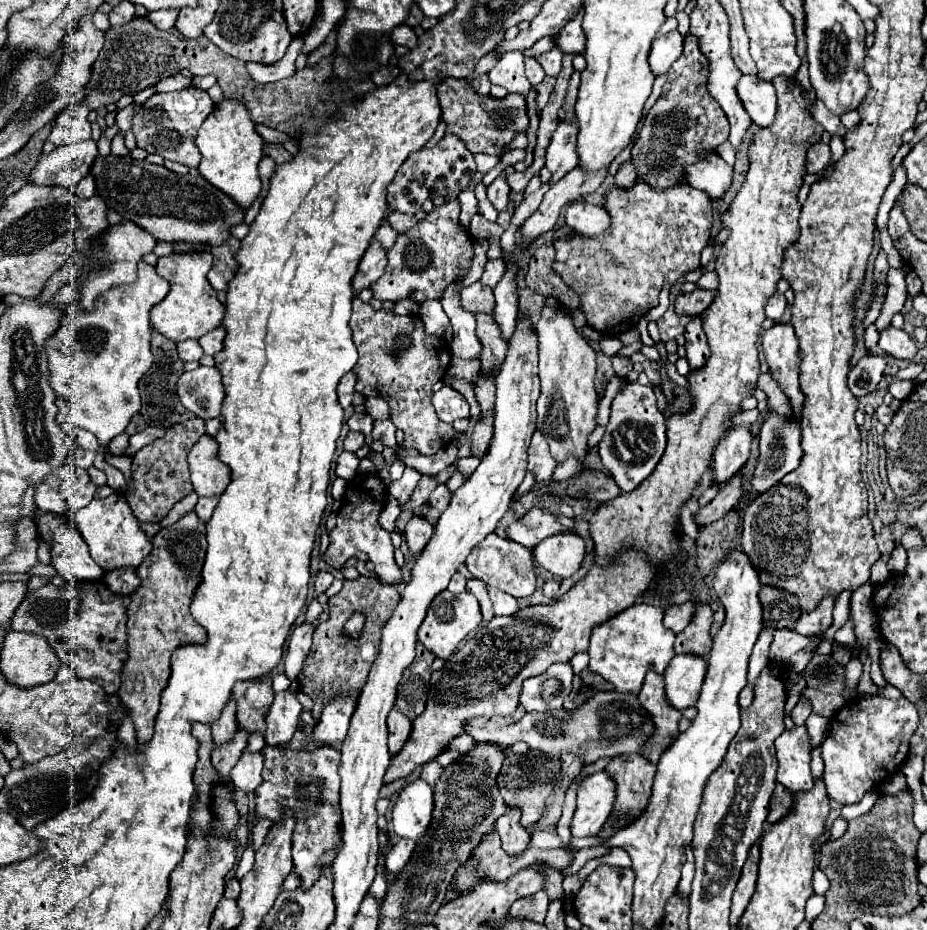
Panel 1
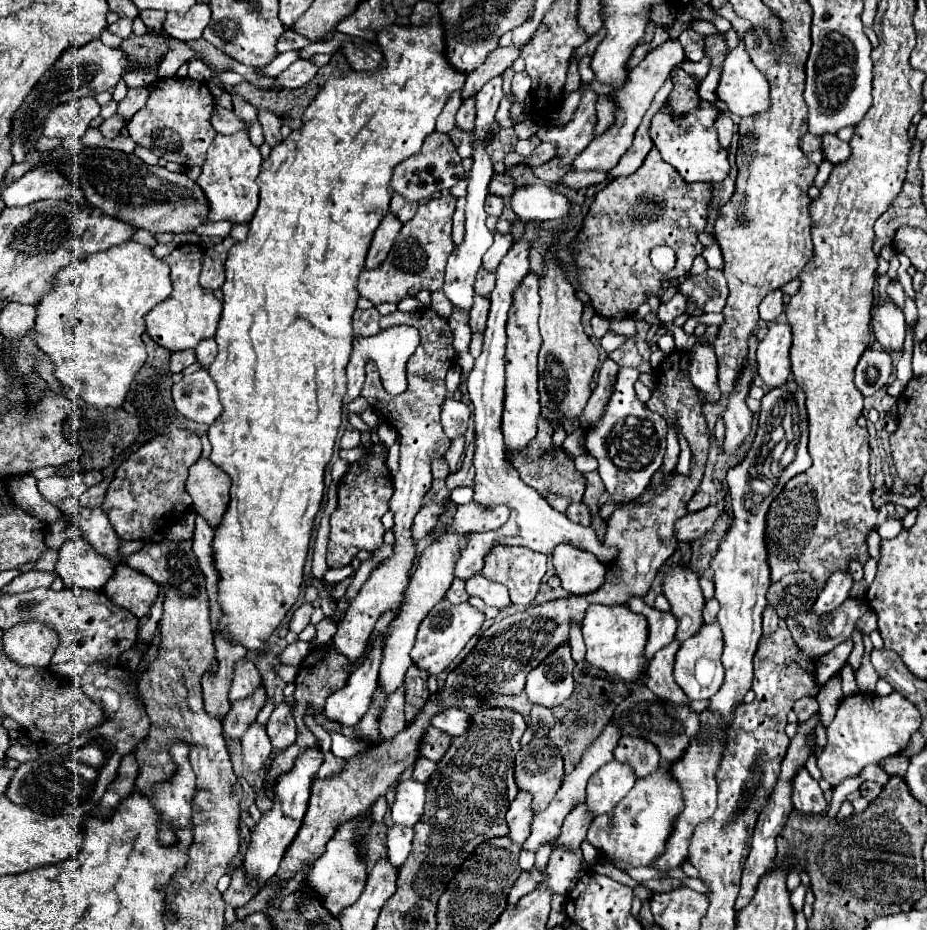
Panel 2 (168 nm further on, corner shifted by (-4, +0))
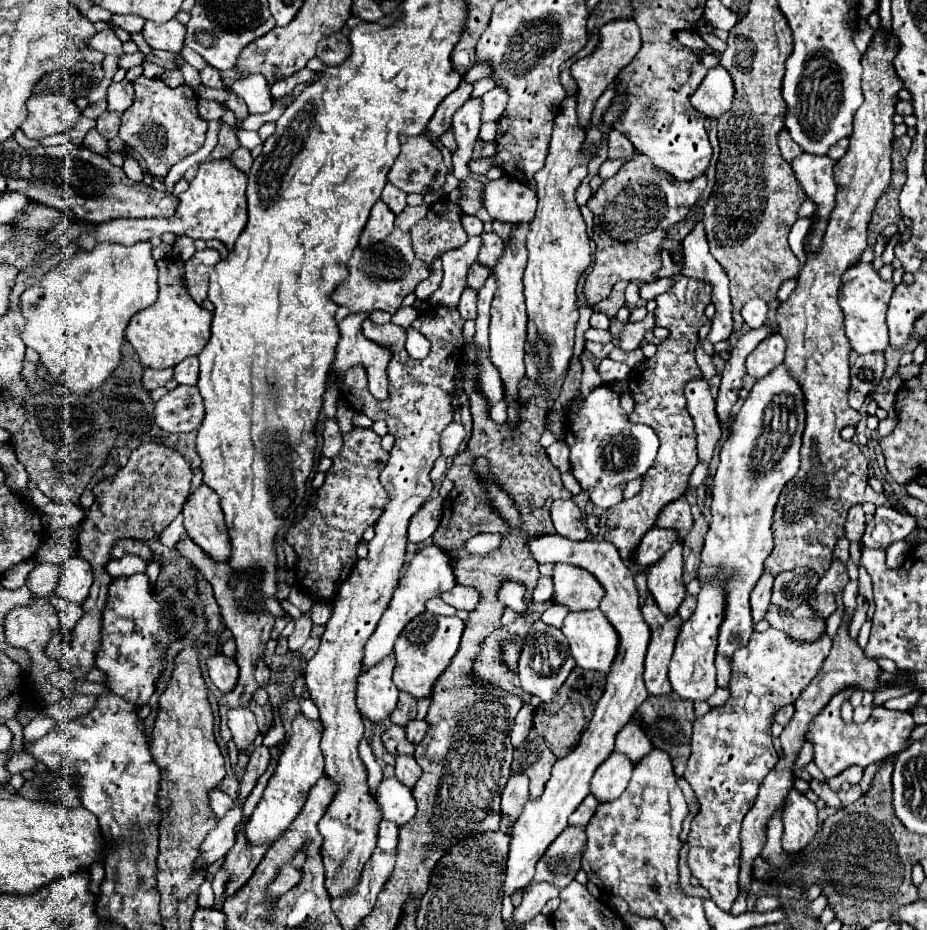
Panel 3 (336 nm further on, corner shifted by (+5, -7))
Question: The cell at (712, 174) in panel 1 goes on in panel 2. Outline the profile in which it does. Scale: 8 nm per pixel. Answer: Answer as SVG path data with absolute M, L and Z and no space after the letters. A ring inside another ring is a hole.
M702 101L696 111L690 111L688 115L674 119L668 111L668 107L660 107L658 115L652 121L650 127L650 137L660 151L662 159L670 163L672 167L678 169L678 173L688 181L688 183L722 183L728 177L730 163L728 163L728 153L726 149L720 147L716 129L714 129L714 119L718 115L718 107L714 103Z

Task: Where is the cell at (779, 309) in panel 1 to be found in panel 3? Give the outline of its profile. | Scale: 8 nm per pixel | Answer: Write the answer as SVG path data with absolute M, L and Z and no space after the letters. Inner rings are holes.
M753 298L749 302L743 304L741 308L741 316L747 324L747 328L759 328L765 324L765 316L767 316L767 302Z

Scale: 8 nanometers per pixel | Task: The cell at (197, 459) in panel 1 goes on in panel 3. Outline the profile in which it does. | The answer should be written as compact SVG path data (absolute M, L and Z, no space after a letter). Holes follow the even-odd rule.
M201 484L183 506L187 536L205 552L213 562L227 562L231 556L231 542L219 496Z

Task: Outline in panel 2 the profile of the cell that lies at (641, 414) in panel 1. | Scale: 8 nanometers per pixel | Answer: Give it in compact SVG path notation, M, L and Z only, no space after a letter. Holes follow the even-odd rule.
M622 367L618 371L614 395L602 419L586 431L586 451L598 459L598 473L616 503L636 499L660 469L666 453L666 419L650 411L646 403L636 397L636 379L638 371L632 367Z

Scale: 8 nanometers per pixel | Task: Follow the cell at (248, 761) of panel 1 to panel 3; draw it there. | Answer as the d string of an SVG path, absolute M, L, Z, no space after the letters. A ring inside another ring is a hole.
M237 706L227 712L227 718L229 718L229 730L233 732L233 742L239 748L251 746L257 736L255 714L247 706Z

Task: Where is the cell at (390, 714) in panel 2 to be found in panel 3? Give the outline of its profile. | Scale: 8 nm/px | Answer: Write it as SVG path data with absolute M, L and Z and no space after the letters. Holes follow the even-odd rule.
M395 654L391 658L383 658L373 666L373 670L363 670L357 678L357 706L361 716L371 722L381 722L387 718L395 706L399 690L393 684Z

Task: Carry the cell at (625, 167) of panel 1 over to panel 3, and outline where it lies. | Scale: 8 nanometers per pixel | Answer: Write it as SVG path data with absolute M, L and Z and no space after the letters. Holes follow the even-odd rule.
M611 130L611 134L609 134L609 158L621 158L621 156L629 156L633 152L635 152L633 144L621 132Z

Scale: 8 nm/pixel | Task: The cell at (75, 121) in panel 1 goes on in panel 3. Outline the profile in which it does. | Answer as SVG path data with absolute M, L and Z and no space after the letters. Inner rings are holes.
M39 92L27 100L27 118L21 130L29 138L43 138L65 132L81 118L81 110L63 94Z

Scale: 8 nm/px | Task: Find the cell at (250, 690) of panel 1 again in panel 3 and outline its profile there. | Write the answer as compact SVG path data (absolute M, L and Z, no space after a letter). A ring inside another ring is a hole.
M217 654L207 660L207 670L211 682L221 690L221 692L231 692L237 684L239 678L239 668L233 658L227 658L223 654Z

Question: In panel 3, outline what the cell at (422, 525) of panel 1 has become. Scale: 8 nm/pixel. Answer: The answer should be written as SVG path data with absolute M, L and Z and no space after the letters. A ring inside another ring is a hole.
M441 496L427 500L421 506L421 510L411 518L411 524L409 524L409 542L421 544L427 538L431 538L433 532L437 530L437 526L439 526L441 510L443 510L443 498Z

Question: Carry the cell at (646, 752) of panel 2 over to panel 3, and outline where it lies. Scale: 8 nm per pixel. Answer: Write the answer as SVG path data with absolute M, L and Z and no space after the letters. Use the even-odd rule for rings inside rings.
M635 712L631 722L627 722L617 734L615 750L621 754L627 754L633 762L639 762L645 754L651 752L651 746L653 744L649 742L649 738L645 738L645 732L641 730L641 726L637 726L637 712Z

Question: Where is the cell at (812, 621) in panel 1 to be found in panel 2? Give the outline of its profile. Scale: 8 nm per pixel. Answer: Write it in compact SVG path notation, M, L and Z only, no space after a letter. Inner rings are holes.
M840 571L834 573L828 579L824 591L818 595L818 599L816 599L814 607L812 607L812 613L814 615L826 615L826 613L838 609L848 599L850 589L852 589L850 573L840 573Z

